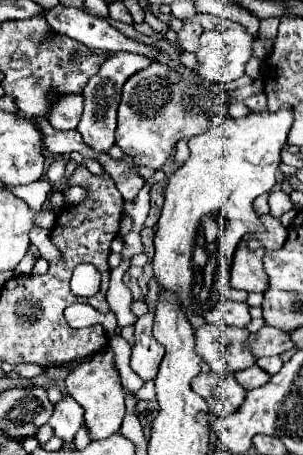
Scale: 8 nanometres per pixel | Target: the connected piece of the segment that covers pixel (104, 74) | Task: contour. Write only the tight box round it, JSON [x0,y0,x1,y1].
[76,52,150,150]

